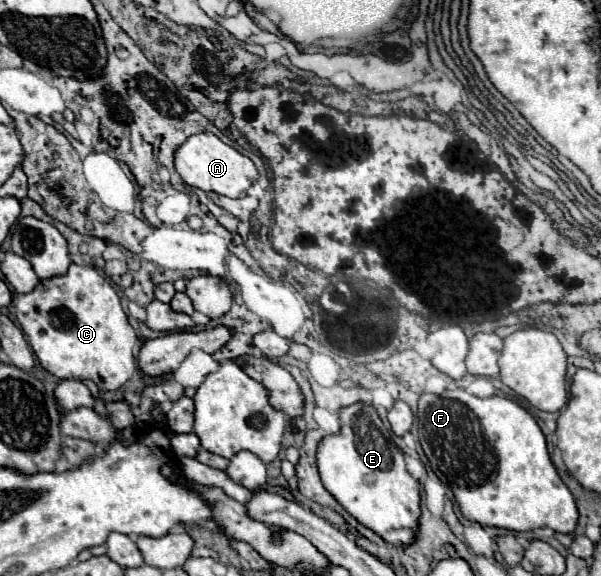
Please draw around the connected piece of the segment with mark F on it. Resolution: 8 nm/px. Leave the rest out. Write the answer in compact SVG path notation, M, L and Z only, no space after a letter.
M460 388L446 390L442 396L424 394L418 402L418 434L434 474L450 486L466 520L478 522L480 526L496 526L516 532L528 532L536 528L552 528L554 532L562 534L574 532L578 522L574 496L560 480L548 456L540 426L516 402L504 396L476 398Z

